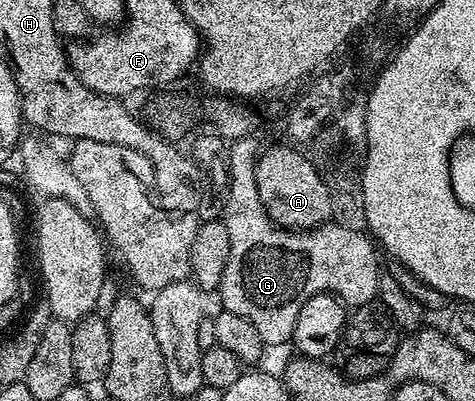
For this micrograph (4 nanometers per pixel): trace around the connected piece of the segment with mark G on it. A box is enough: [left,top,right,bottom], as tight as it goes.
[216,149,380,348]

